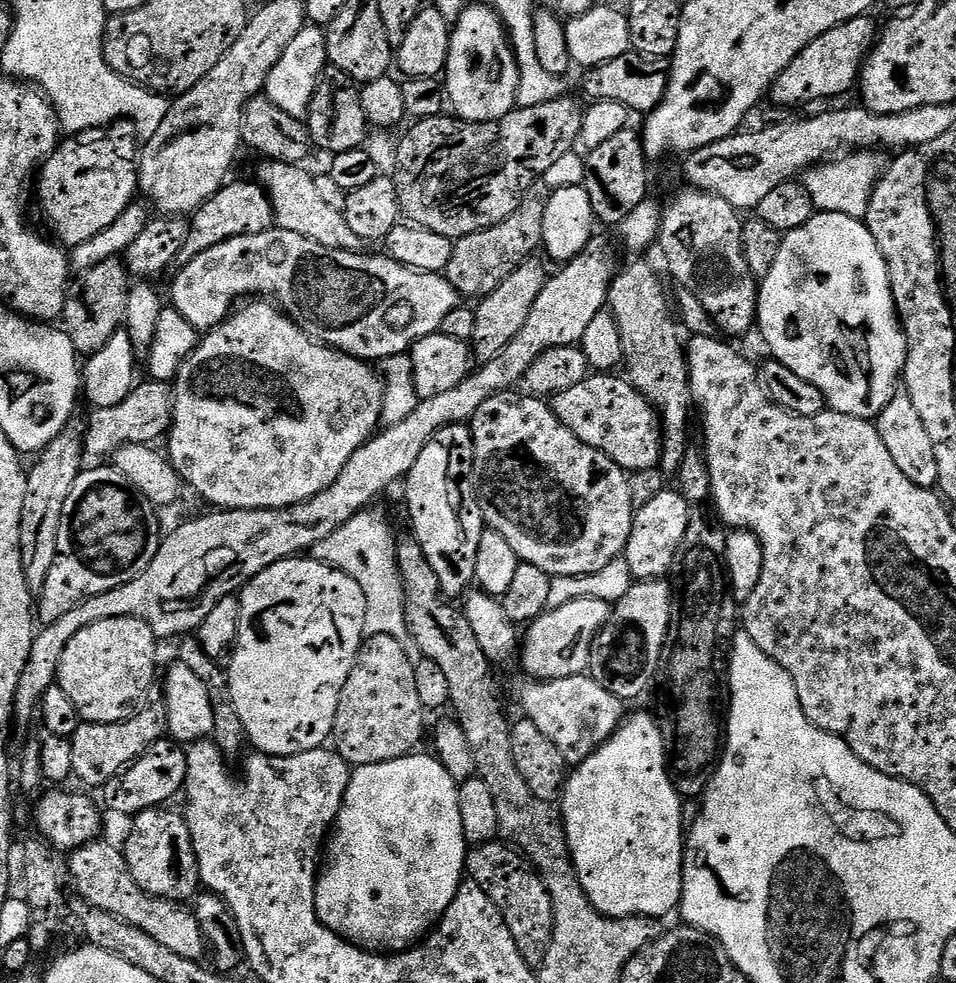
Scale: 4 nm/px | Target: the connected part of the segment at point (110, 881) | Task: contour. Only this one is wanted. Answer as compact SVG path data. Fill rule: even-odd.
M97 838L91 844L83 844L81 848L75 849L69 856L72 857L68 860L68 872L72 875L72 884L76 887L75 895L79 899L85 900L93 908L106 910L112 916L117 916L118 919L124 921L125 924L138 926L138 930L146 930L146 934L150 934L152 938L162 942L162 946L167 946L172 953L178 954L181 958L198 961L205 959L206 941L195 911L181 901L167 900L146 894L146 890L142 890L142 886L138 886L138 882L134 882L134 874L130 874L123 851L117 845L115 848L114 845L107 844L104 838Z

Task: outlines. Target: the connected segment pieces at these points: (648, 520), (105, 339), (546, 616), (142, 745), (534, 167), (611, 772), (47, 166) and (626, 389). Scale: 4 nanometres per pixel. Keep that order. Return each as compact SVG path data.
M676 490L660 492L657 496L650 497L641 508L639 505L635 509L632 533L624 550L623 559L627 560L637 581L659 580L673 571L691 517L692 509L688 507L686 498Z
M117 258L100 262L98 266L94 266L94 270L83 273L79 280L80 285L77 288L75 285L67 304L64 305L62 328L68 333L77 353L81 357L89 358L102 351L114 338L115 332L124 328L130 277L125 261Z
M578 598L574 602L566 602L566 606L549 608L538 619L527 625L522 636L522 656L524 652L524 668L529 672L533 681L561 680L571 676L582 676L589 671L592 663L592 647L596 635L603 630L606 622L612 616L613 605L598 598Z
M163 702L152 704L140 713L129 715L128 719L117 724L86 724L81 723L78 730L71 736L74 750L73 777L96 790L116 776L122 775L138 758L142 758L158 741L168 736L168 710Z
M565 94L542 105L529 108L517 106L510 114L494 122L475 124L452 114L415 121L396 148L394 179L401 213L411 223L434 230L434 234L442 234L453 242L466 234L500 224L518 210L524 195L541 178L547 177L552 164L577 147L583 117L582 104L572 94Z
M632 716L627 717L626 722L621 723L618 731L603 744L598 751L596 751L590 758L586 758L583 762L575 765L574 771L569 775L568 785L564 788L564 795L562 797L562 815L564 818L564 829L566 830L566 838L568 839L568 849L572 851L572 861L576 867L576 873L580 879L580 885L582 890L590 898L590 902L593 906L599 910L604 916L615 916L617 918L621 916L646 916L649 918L665 918L671 912L675 913L680 906L680 895L684 889L684 849L686 847L686 820L684 824L684 812L680 809L680 803L682 803L682 797L677 792L676 787L672 785L672 777L668 774L668 758L664 750L664 735L660 732L659 723L655 719L651 720L648 716Z
M89 130L79 133L78 138L65 139L57 147L56 153L44 161L38 172L40 204L52 227L51 235L68 250L76 248L82 242L90 242L94 234L102 234L102 230L106 230L106 226L110 226L114 218L122 215L138 196L137 161L131 160L114 141L100 140L100 135L99 131Z
M610 372L589 375L570 390L557 392L550 407L580 441L606 454L624 471L635 474L659 465L663 429L649 401L625 377L616 376Z

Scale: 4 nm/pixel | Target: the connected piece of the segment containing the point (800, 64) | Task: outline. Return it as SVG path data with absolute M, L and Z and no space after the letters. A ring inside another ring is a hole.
M865 14L858 18L850 18L834 30L826 30L772 84L770 100L780 108L796 108L799 104L816 104L819 100L832 100L835 96L844 96L848 91L857 87L860 79L860 69L863 68L868 58L872 45L875 44L878 35L878 24L872 21L871 15Z

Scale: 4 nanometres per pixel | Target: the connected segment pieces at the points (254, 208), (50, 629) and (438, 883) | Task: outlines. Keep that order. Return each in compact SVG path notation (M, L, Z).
M229 182L220 188L198 209L190 220L192 229L186 238L186 246L180 251L179 263L189 264L202 250L210 250L210 246L218 246L218 242L226 242L230 238L249 236L265 232L273 227L274 215L272 203L259 183L235 184Z
M585 251L569 260L559 269L561 272L557 276L556 273L549 275L542 294L538 296L538 302L534 302L530 318L526 318L526 326L522 326L522 330L514 334L514 342L510 342L510 346L506 346L506 350L502 350L502 354L498 354L494 362L479 365L464 381L454 386L454 390L446 390L446 394L434 394L434 398L421 400L414 414L402 418L402 422L385 427L383 431L373 436L368 443L363 444L356 451L342 470L342 474L326 490L290 508L212 510L209 516L188 520L181 528L174 529L169 536L167 533L161 539L160 549L154 562L150 562L150 566L146 566L146 570L142 570L138 578L122 586L114 586L114 590L106 590L106 594L87 596L82 603L74 606L74 610L66 610L66 614L62 614L58 622L43 625L34 638L34 646L30 649L30 662L26 662L26 674L22 674L22 682L18 686L15 723L17 725L28 724L32 720L32 715L34 717L37 715L46 690L50 690L50 686L56 683L58 662L62 662L62 653L66 650L66 646L70 646L70 641L73 640L74 634L78 634L78 630L86 630L86 626L94 622L102 622L106 618L129 616L138 618L152 627L152 633L160 642L172 639L175 641L177 638L184 638L195 633L202 626L202 622L206 622L210 610L214 610L214 606L222 602L222 598L237 595L244 585L250 583L258 574L262 574L262 570L283 560L291 560L301 554L311 553L318 546L318 542L330 538L334 530L342 530L342 526L346 526L350 518L354 518L373 502L379 501L376 499L395 480L403 481L408 472L414 470L414 462L418 462L418 454L426 450L426 442L430 442L430 438L434 438L438 430L442 430L447 424L463 424L471 421L474 413L484 402L494 398L499 392L515 389L523 381L526 370L530 370L530 366L539 356L546 354L546 350L579 345L590 322L600 312L605 311L608 291L618 271L618 263L616 264L615 258L610 253L592 251Z
M420 755L403 756L397 760L387 760L381 764L362 764L352 772L344 801L339 814L336 816L330 843L326 848L328 865L325 868L323 865L316 881L316 913L320 921L330 931L335 932L337 936L342 936L345 940L355 942L359 947L371 950L376 954L406 952L417 942L423 941L439 924L444 916L444 911L450 906L450 902L454 902L454 898L466 876L466 857L470 848L464 838L462 814L458 810L458 784L455 780L452 780L450 773L447 772L435 755Z

